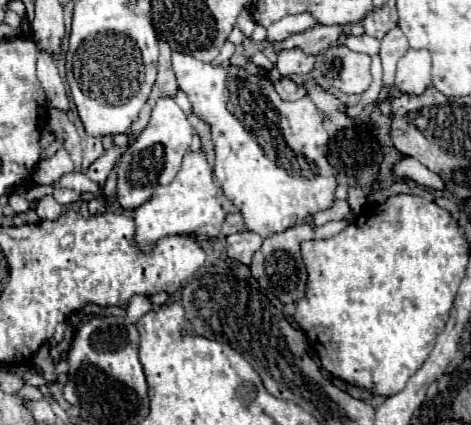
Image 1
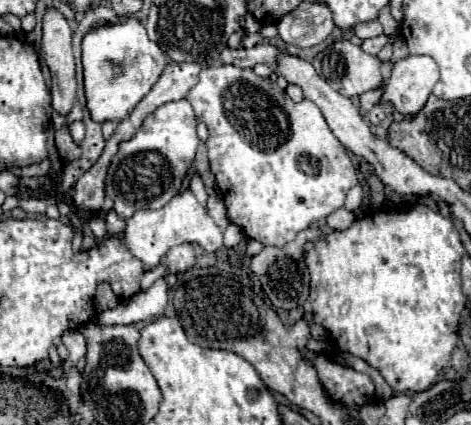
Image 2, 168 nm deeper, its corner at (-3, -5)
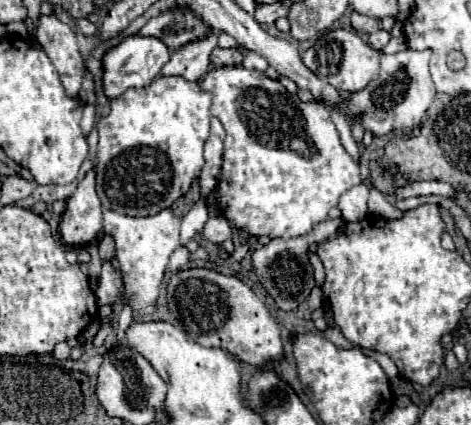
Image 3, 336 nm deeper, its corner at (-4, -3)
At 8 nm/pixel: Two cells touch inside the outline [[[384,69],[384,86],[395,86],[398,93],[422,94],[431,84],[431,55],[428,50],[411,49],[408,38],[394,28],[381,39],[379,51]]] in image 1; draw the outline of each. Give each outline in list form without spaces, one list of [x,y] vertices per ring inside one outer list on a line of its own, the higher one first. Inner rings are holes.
[[[399,28],[391,29],[386,33],[386,36],[381,39],[379,56],[384,69],[384,86],[395,86],[397,63],[410,48],[408,38]]]
[[[411,49],[399,59],[395,74],[398,93],[422,94],[431,84],[431,55],[428,50]]]

